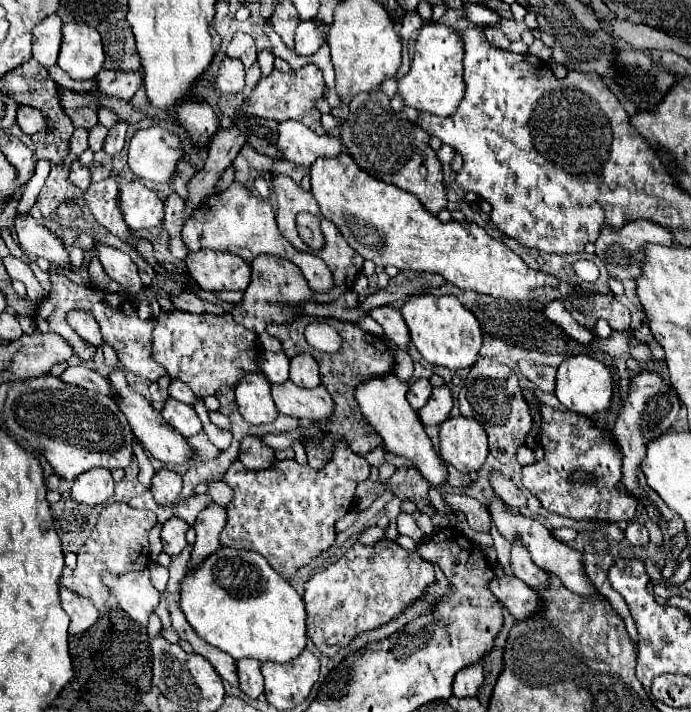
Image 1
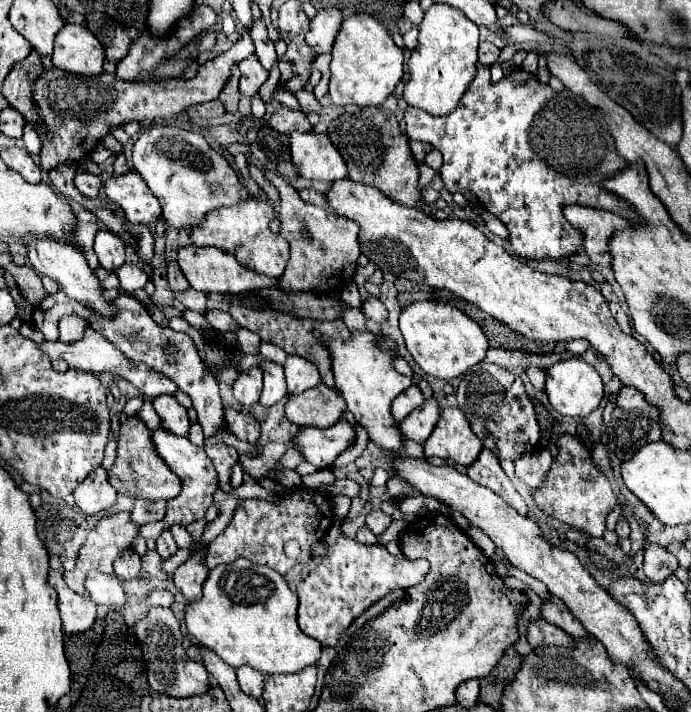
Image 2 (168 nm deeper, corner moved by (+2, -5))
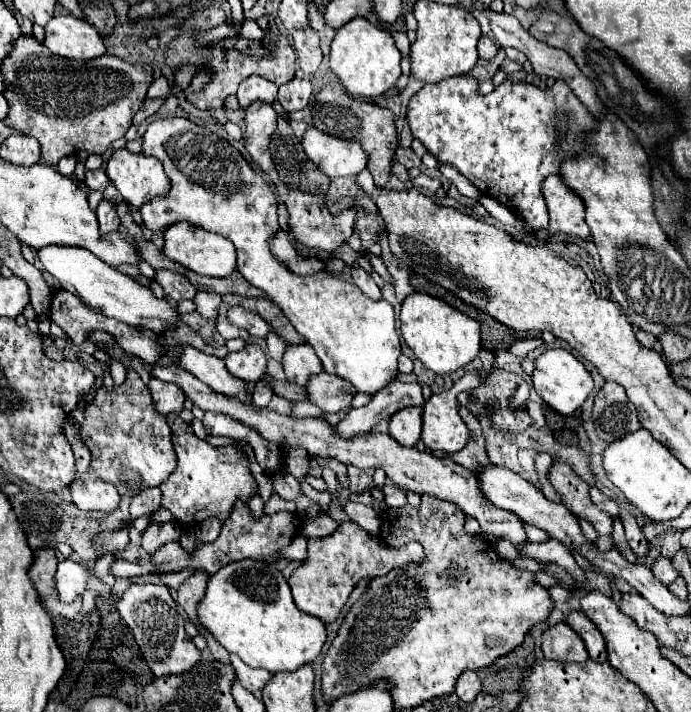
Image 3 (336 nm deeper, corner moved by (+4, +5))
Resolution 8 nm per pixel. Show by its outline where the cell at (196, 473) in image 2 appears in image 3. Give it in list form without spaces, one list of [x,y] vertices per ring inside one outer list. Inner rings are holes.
[[[177,417],[175,425],[171,427],[171,441],[179,457],[179,465],[159,489],[163,491],[161,505],[173,513],[175,521],[179,521],[181,525],[193,525],[213,515],[225,521],[237,499],[251,499],[257,483],[249,473],[249,459],[239,455],[241,447],[211,447],[207,441],[199,439],[193,433],[191,425],[181,417]]]

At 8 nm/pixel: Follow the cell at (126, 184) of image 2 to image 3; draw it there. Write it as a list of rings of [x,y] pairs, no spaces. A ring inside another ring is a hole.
[[[119,149],[109,157],[105,173],[135,211],[155,197],[167,195],[171,189],[169,177],[155,157],[129,153],[127,149]]]

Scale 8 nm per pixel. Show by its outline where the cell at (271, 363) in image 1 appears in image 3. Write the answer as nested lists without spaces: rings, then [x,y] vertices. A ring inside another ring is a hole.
[[[267,381],[255,383],[255,389],[253,389],[253,405],[255,407],[267,407],[271,397],[273,397],[273,385],[271,383],[267,383]]]

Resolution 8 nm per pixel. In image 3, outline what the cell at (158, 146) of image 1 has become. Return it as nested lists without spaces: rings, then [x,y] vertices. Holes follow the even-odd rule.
[[[171,117],[171,119],[157,119],[147,127],[143,135],[141,153],[157,157],[163,163],[167,177],[171,179],[171,195],[157,197],[155,201],[149,201],[141,209],[143,223],[147,229],[161,231],[163,227],[169,227],[177,221],[187,221],[191,225],[207,229],[209,233],[227,237],[237,249],[237,271],[251,285],[263,289],[267,297],[283,309],[283,313],[289,317],[293,327],[315,349],[315,353],[319,355],[323,363],[323,369],[331,375],[343,377],[359,393],[375,395],[379,389],[383,389],[389,381],[393,381],[399,375],[397,359],[401,355],[401,343],[395,333],[393,307],[385,299],[371,301],[369,297],[363,297],[363,293],[355,285],[339,277],[333,277],[331,273],[323,271],[317,275],[299,277],[291,273],[283,263],[275,261],[275,257],[269,251],[269,239],[279,229],[275,193],[263,181],[261,175],[253,173],[253,169],[249,167],[249,163],[243,159],[243,155],[237,149],[233,149],[225,139],[217,137],[215,133],[209,133],[205,127],[199,127],[185,117]]]

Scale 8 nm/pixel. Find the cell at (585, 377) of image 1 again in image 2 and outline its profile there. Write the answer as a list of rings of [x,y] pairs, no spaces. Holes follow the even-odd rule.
[[[565,359],[547,369],[547,379],[545,379],[545,393],[549,397],[549,403],[553,405],[555,411],[561,415],[571,415],[571,417],[587,417],[593,409],[599,407],[603,399],[603,381],[599,373],[587,365],[581,359]]]

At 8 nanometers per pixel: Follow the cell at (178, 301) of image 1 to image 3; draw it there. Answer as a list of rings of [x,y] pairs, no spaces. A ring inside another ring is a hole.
[[[229,307],[227,319],[229,319],[229,323],[245,329],[245,331],[247,331],[249,335],[253,335],[253,337],[265,337],[267,333],[273,331],[259,315],[251,313],[251,311],[243,309],[243,307]]]

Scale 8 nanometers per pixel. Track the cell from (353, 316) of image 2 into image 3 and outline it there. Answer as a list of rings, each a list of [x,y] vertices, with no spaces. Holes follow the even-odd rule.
[[[179,221],[179,223],[167,227],[163,253],[169,261],[175,261],[181,267],[185,267],[197,275],[229,277],[237,269],[235,247],[231,245],[231,241],[225,241],[225,237],[219,237],[215,233],[207,233],[195,225],[187,225],[187,221]]]

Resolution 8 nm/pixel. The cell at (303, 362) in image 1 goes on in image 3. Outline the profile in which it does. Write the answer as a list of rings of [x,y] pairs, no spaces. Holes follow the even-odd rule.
[[[289,345],[283,355],[283,367],[285,375],[291,383],[297,383],[301,387],[307,385],[311,375],[317,375],[323,371],[323,365],[319,357],[315,355],[311,345]]]

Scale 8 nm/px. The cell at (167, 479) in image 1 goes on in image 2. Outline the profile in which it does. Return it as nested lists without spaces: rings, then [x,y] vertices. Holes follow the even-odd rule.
[[[129,417],[121,427],[119,427],[119,437],[117,437],[117,459],[113,467],[107,471],[109,483],[117,489],[117,493],[129,495],[133,499],[163,499],[169,501],[181,491],[181,479],[167,467],[167,463],[157,455],[153,441],[151,441],[153,431],[147,429],[147,425],[137,417]]]

